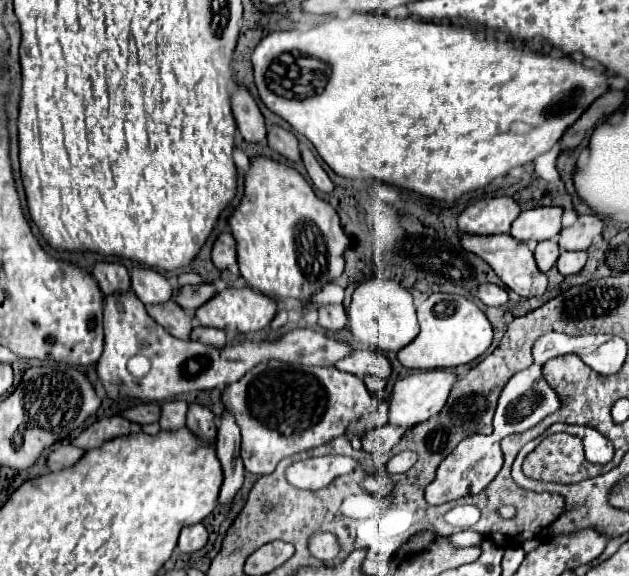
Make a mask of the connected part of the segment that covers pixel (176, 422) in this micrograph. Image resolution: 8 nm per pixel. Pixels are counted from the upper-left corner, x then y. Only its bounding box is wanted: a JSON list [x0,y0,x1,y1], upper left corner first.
[161,401,189,431]

